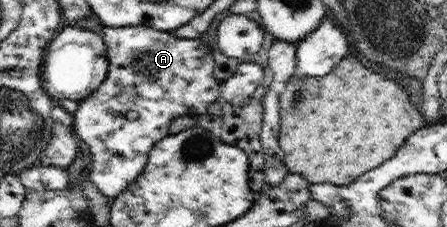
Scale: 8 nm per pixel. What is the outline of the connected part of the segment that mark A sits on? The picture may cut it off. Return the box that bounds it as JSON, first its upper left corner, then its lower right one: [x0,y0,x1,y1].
[73,25,265,197]

